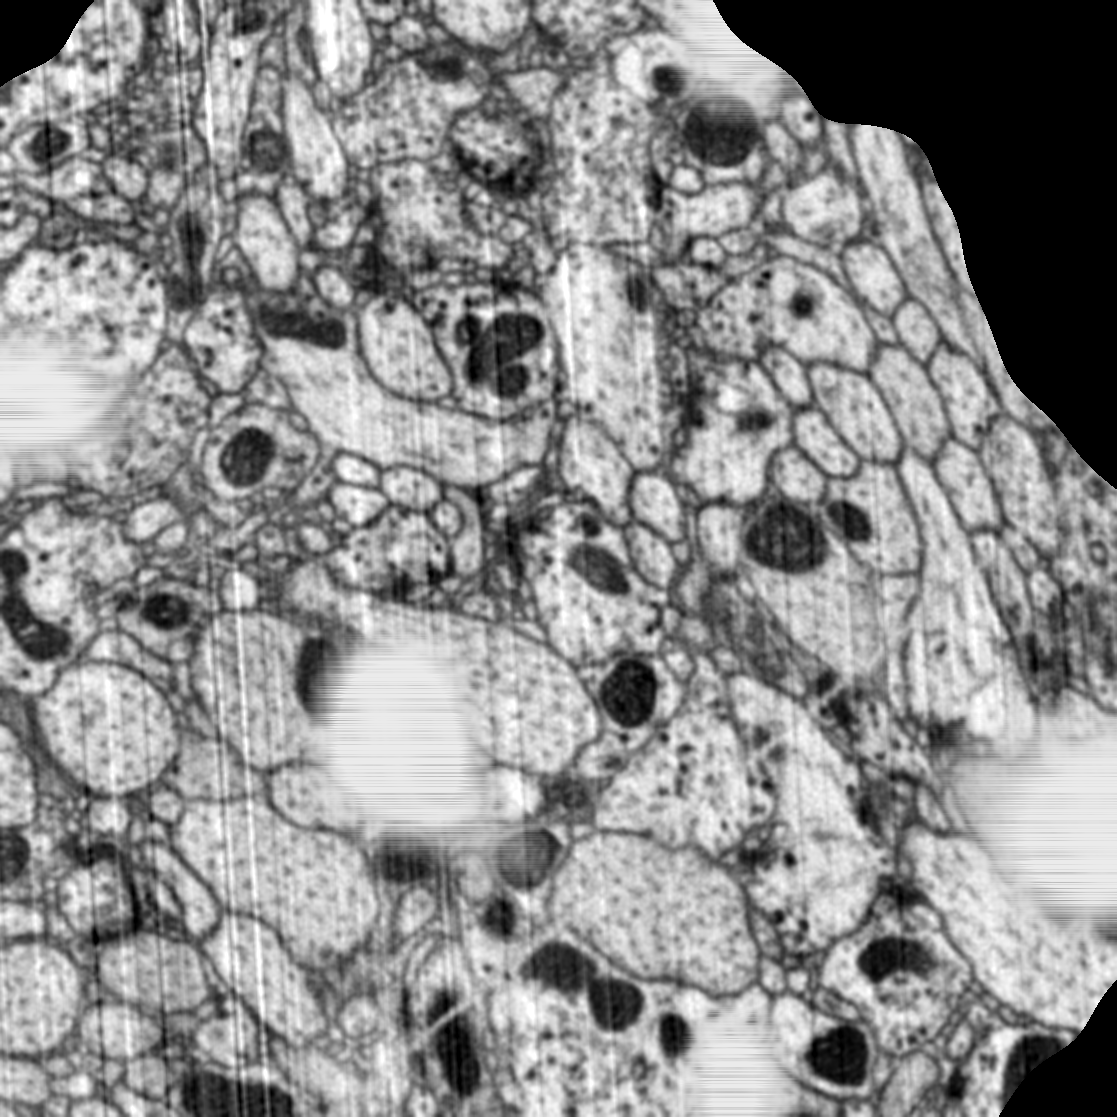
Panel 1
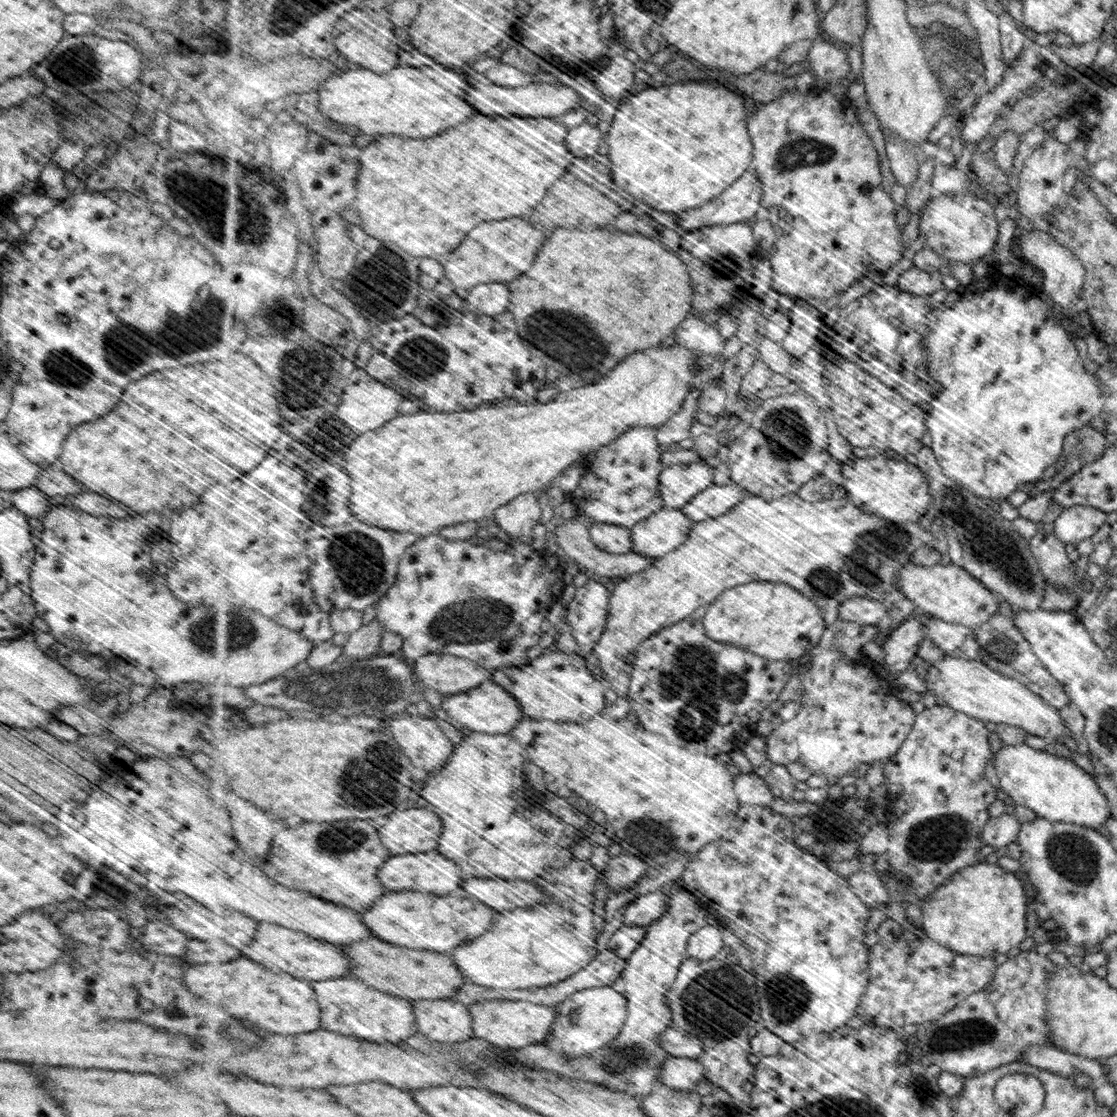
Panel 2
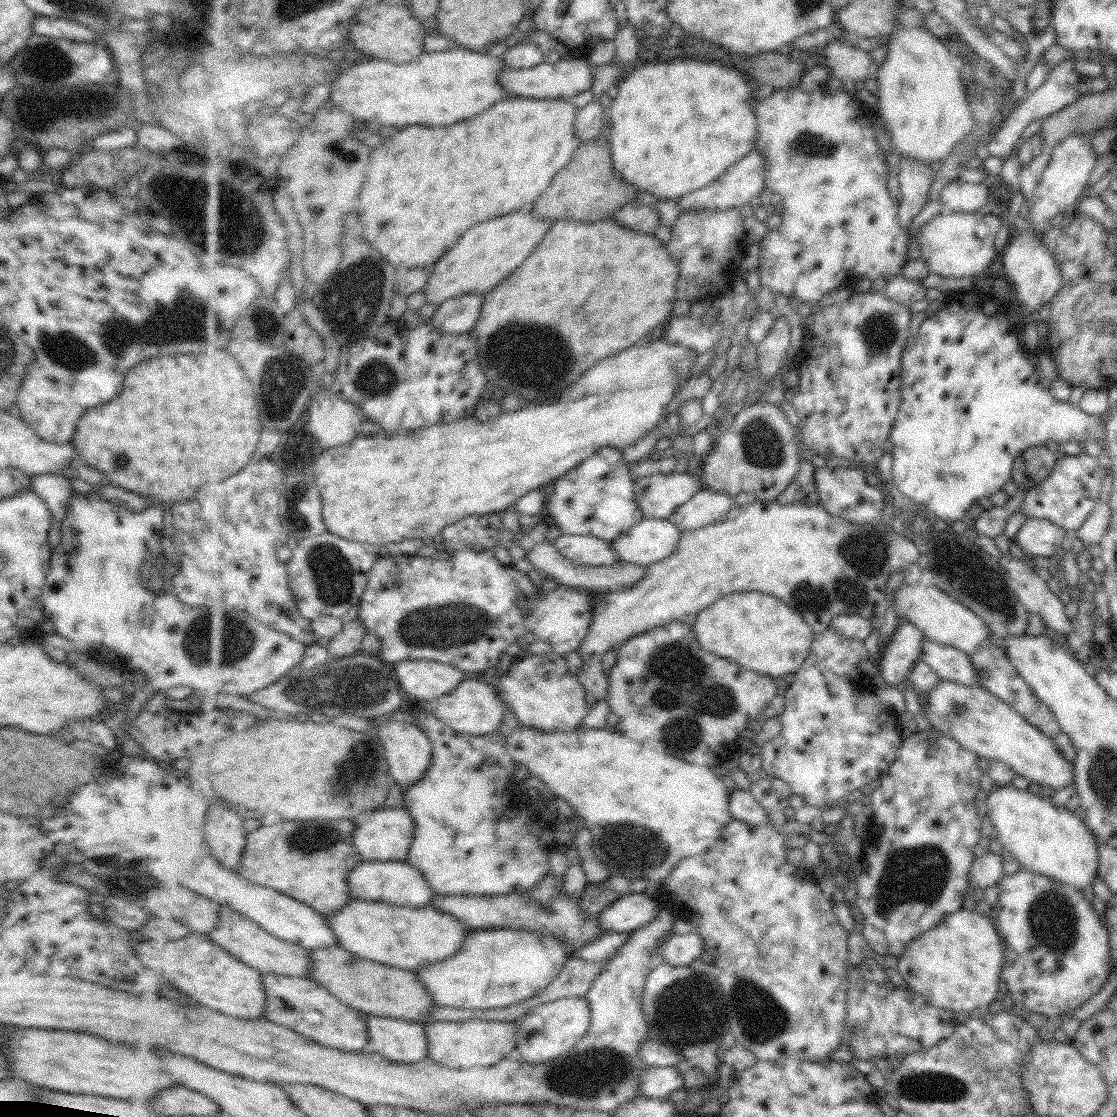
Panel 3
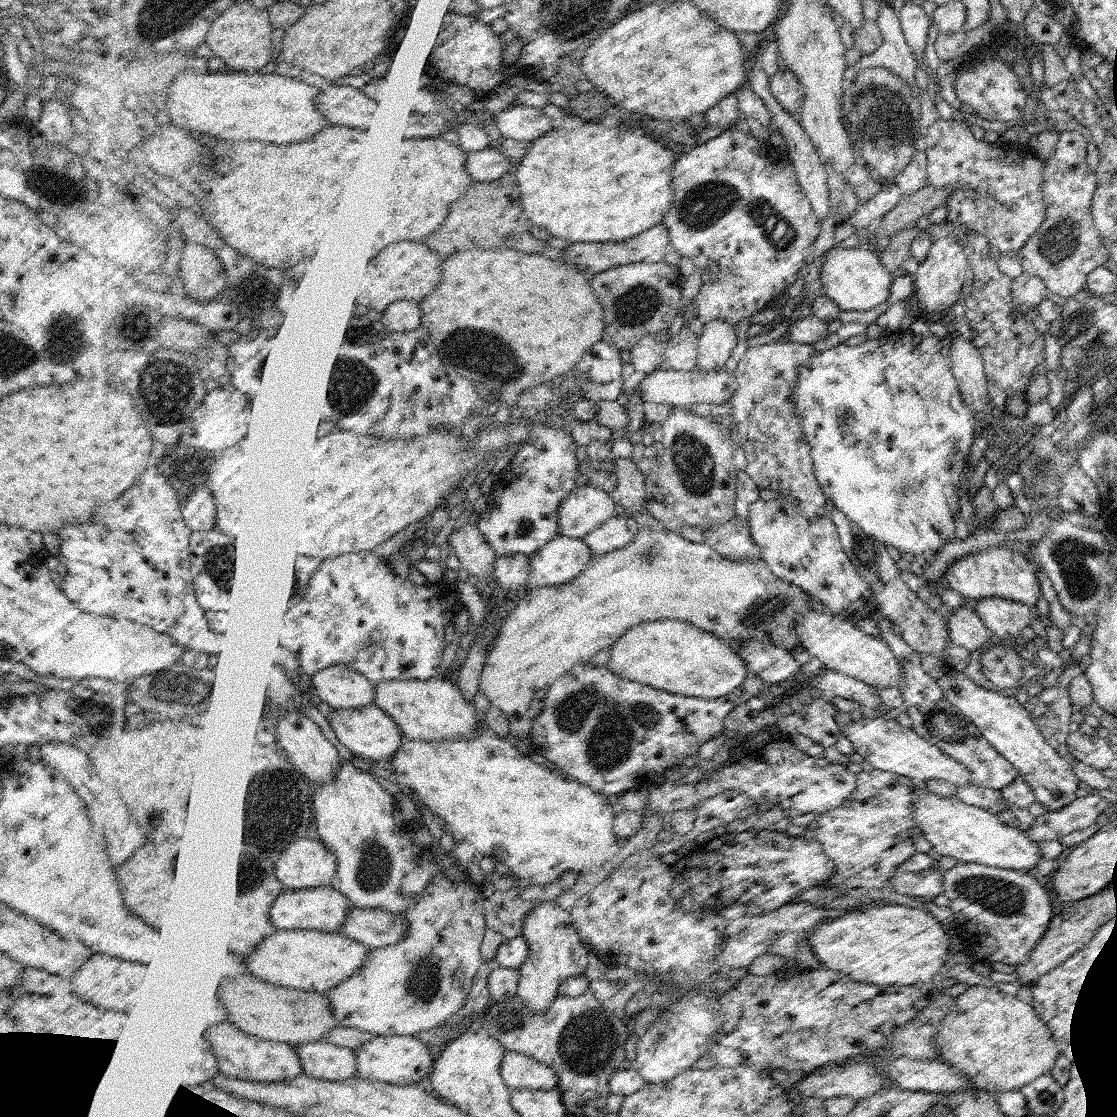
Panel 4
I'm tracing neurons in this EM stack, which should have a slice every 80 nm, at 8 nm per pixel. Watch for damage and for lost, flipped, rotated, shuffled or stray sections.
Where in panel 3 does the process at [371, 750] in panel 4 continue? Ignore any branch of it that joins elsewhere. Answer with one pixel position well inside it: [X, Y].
[474, 709]

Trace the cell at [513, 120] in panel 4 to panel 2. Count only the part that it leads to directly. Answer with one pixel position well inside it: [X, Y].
[615, 83]

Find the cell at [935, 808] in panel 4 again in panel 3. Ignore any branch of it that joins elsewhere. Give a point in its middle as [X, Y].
[1042, 839]

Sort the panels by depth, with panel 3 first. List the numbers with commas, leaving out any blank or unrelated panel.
3, 2, 1, 4

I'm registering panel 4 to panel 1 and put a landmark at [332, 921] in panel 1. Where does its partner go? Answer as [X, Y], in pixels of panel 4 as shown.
[256, 194]

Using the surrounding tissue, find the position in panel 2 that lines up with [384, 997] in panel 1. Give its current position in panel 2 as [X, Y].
[287, 177]

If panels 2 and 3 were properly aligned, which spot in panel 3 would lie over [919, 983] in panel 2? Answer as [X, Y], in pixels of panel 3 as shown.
[886, 1025]

